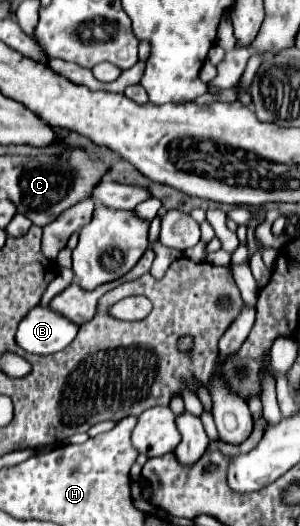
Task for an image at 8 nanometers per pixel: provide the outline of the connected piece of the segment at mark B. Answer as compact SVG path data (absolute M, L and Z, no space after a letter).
M34 307L18 325L16 343L34 355L50 355L66 349L78 333L78 325L48 307Z

